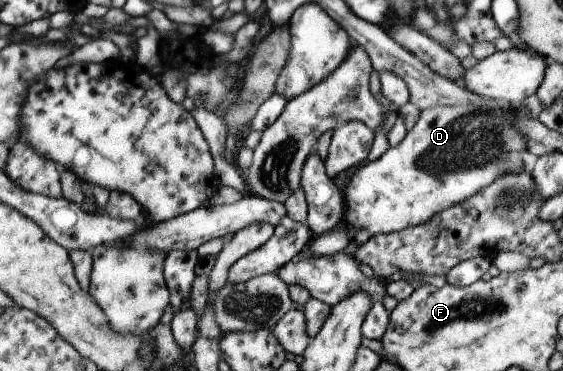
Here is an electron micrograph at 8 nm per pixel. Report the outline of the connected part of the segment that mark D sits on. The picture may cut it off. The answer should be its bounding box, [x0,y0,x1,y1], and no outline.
[299,99,525,236]

